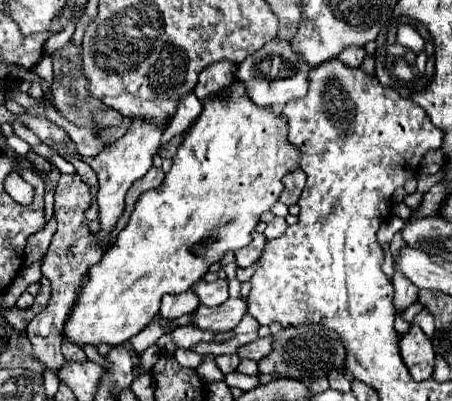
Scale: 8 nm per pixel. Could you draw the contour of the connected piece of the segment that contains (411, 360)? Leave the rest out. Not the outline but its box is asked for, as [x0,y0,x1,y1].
[400,324,434,382]

